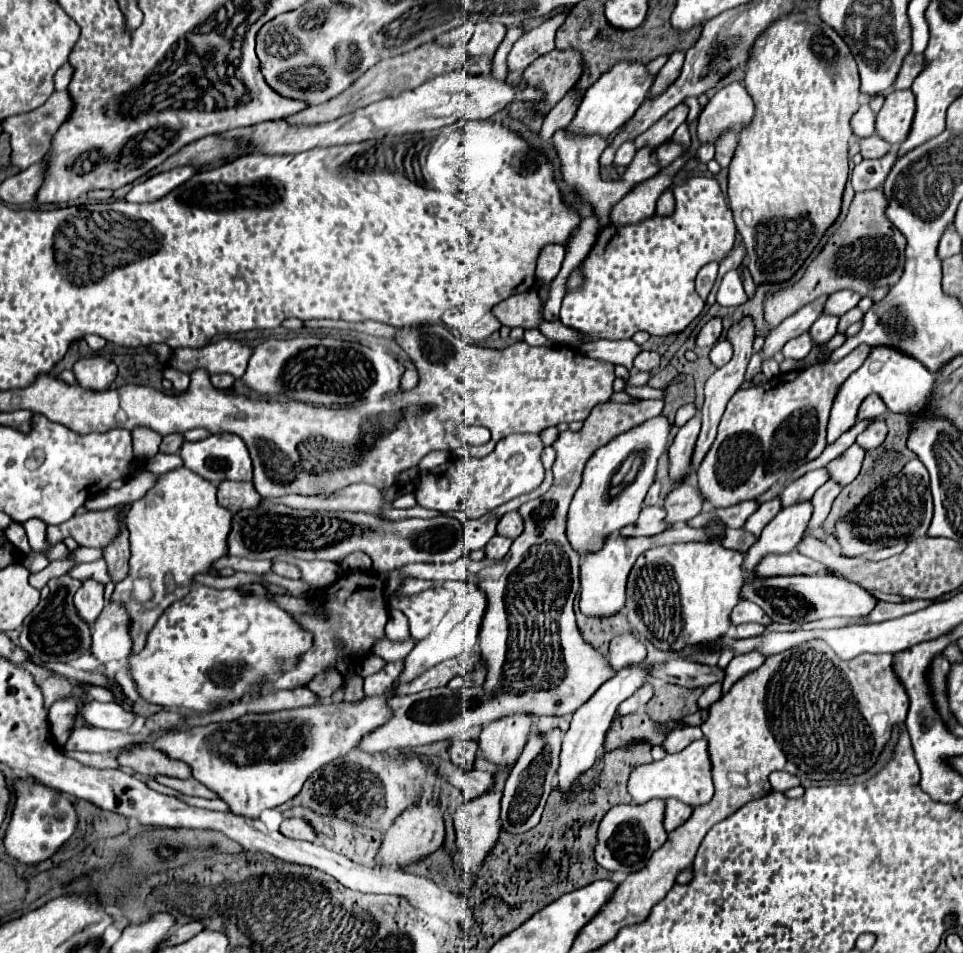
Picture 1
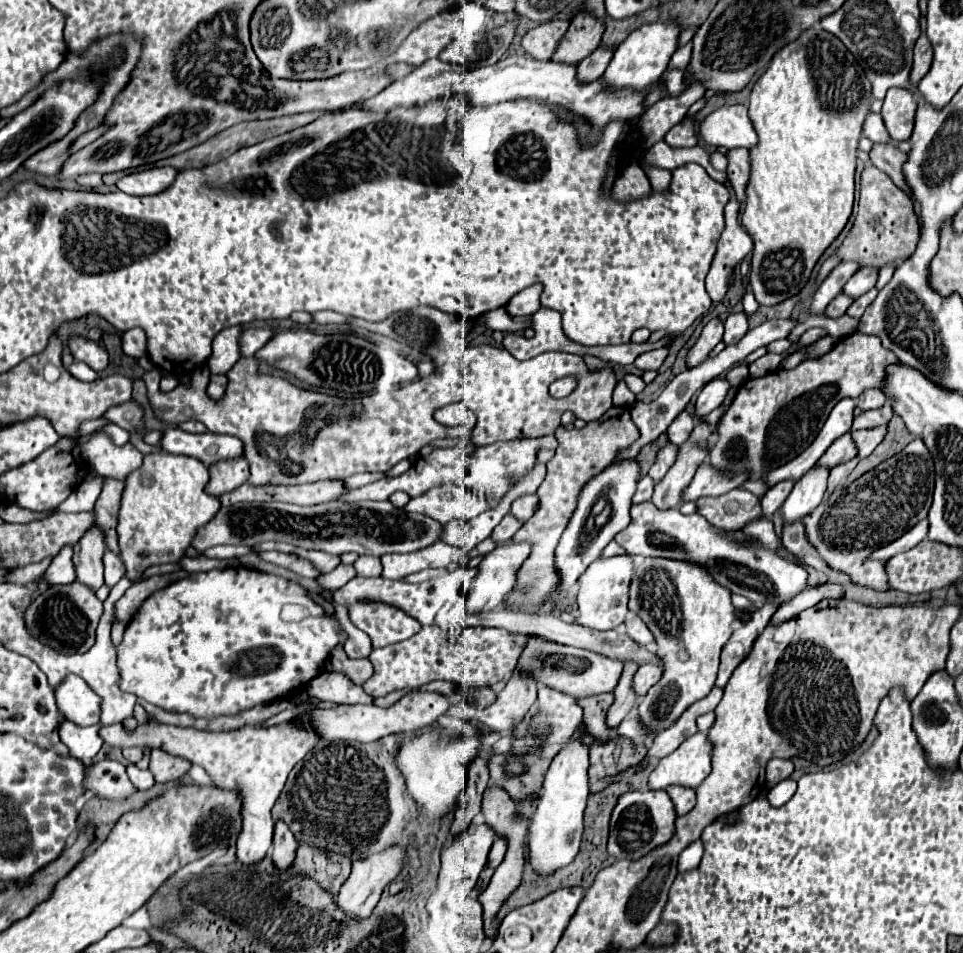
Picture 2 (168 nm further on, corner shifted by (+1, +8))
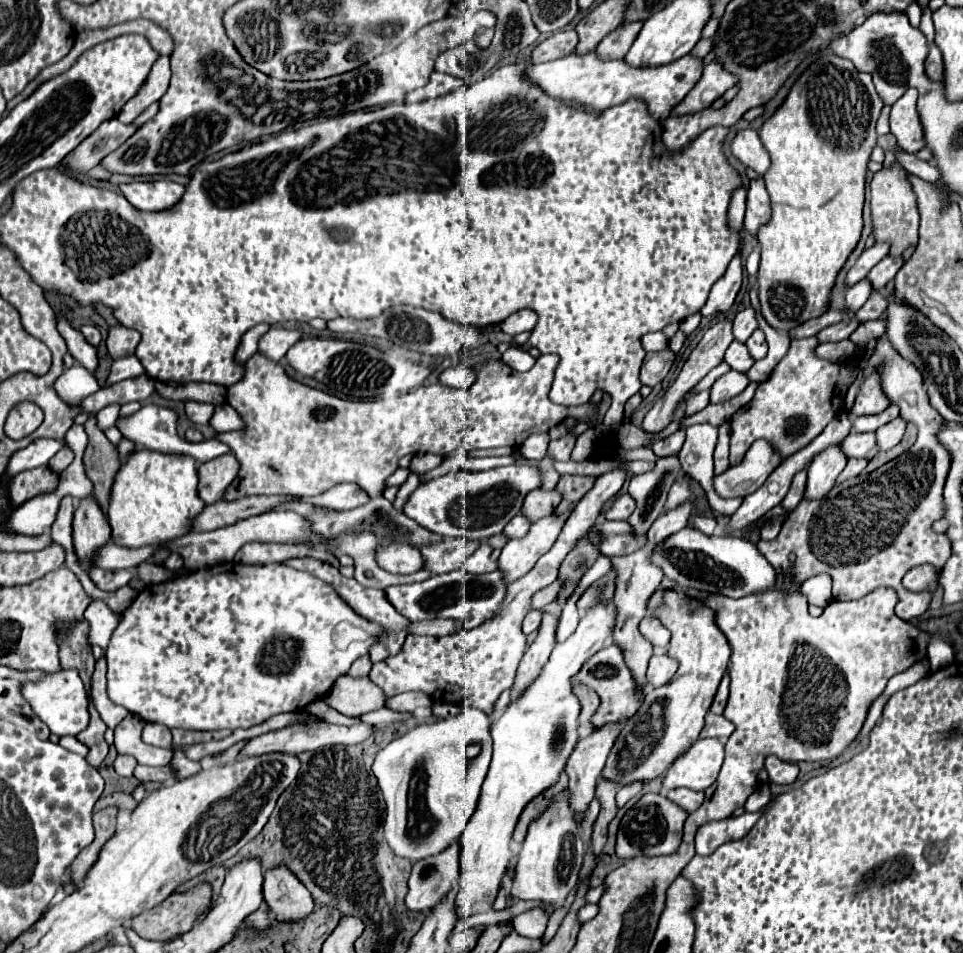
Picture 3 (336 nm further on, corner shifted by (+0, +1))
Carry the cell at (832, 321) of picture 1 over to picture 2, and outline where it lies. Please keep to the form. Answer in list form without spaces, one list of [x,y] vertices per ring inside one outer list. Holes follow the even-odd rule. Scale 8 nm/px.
[[[838,294],[838,298],[834,298],[834,302],[828,304],[824,316],[828,316],[828,318],[840,318],[840,316],[844,316],[846,310],[848,310],[848,306],[850,306],[850,302],[852,302],[852,298],[848,298],[846,294]]]

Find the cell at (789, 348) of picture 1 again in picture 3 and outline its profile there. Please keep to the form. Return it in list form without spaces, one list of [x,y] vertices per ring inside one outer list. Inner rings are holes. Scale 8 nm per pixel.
[[[851,319],[849,323],[847,321],[841,321],[841,323],[835,323],[831,327],[825,327],[823,331],[819,331],[819,341],[825,343],[825,341],[843,341],[843,339],[849,339],[849,335],[859,327],[861,323],[857,319]]]

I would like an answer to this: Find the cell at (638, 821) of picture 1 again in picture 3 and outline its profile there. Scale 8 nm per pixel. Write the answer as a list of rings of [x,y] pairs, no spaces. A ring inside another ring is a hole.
[[[643,795],[635,807],[631,807],[619,827],[617,833],[617,855],[621,859],[633,859],[639,855],[669,855],[673,853],[683,837],[683,823],[687,819],[687,811],[669,801],[663,795]]]

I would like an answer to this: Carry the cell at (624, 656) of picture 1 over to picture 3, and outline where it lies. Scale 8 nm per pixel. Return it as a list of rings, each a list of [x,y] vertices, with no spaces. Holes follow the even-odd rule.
[[[645,615],[643,621],[641,621],[641,625],[639,625],[639,629],[641,629],[641,633],[643,633],[653,645],[657,645],[657,647],[667,647],[671,635],[669,635],[669,631],[663,627],[663,623],[661,623],[655,615]]]

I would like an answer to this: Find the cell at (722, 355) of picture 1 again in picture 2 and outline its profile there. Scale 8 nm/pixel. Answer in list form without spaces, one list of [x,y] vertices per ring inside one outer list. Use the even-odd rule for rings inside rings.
[[[738,312],[738,314],[732,314],[728,316],[728,320],[724,322],[724,338],[722,342],[726,346],[732,346],[734,342],[738,342],[746,332],[748,332],[748,322],[746,322],[746,314],[744,312]]]

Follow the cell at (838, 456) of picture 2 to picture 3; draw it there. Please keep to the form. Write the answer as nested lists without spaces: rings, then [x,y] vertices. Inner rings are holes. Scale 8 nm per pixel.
[[[849,433],[849,437],[843,441],[843,451],[847,457],[873,459],[879,451],[875,433]]]

